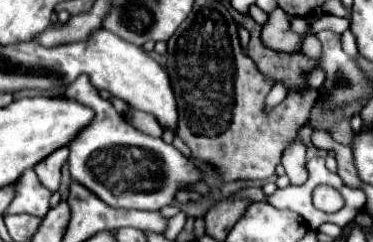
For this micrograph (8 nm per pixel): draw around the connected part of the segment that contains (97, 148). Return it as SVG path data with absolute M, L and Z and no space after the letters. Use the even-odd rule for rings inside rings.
M79 75L75 83L67 85L63 97L75 99L95 111L91 123L77 133L69 143L69 171L75 181L91 189L107 205L123 209L143 209L159 211L165 205L171 205L175 193L187 185L201 181L201 171L187 159L179 149L165 143L161 137L151 137L135 129L123 115L115 111L111 101L103 99L87 75ZM143 159L149 159L149 167L143 169Z

